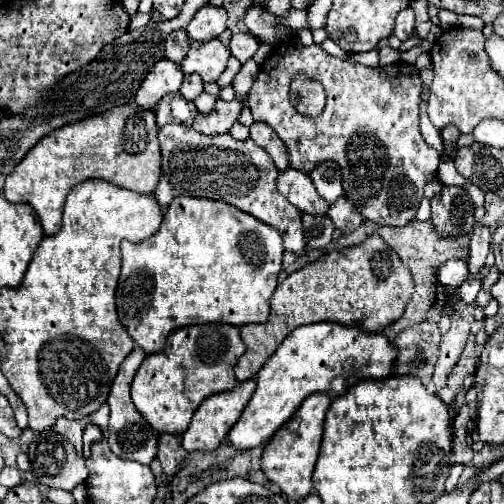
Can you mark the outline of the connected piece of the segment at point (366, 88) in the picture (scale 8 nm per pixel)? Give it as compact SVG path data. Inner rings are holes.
M284 41L260 65L260 73L256 77L256 83L252 85L248 105L254 121L268 123L284 141L284 145L288 147L288 163L292 169L308 173L316 167L316 163L336 161L342 171L344 195L358 207L364 219L380 225L402 227L404 223L410 223L416 217L418 205L424 197L424 185L436 177L440 163L440 153L426 145L420 133L420 93L420 73L414 65L408 65L404 61L370 69L358 63L332 57L320 45L304 47L292 41ZM294 73L304 73L320 81L328 93L326 109L316 119L298 115L298 111L288 101L288 89L294 79Z

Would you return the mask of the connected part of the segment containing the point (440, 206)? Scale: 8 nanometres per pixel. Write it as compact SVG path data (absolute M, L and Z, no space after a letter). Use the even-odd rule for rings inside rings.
M442 187L440 193L432 197L432 225L438 235L464 235L474 227L474 205L464 187Z

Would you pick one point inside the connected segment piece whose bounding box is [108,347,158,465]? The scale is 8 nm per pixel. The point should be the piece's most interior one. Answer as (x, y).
(130, 437)

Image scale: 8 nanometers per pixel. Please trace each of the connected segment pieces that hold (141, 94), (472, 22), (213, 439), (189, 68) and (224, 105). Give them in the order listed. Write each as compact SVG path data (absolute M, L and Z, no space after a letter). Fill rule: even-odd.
M160 59L160 63L156 63L154 69L142 81L134 103L140 105L142 109L152 111L164 95L180 89L182 79L184 79L184 73L180 65L172 63L170 59Z
M458 15L458 25L466 29L482 29L484 21L476 15Z
M248 379L228 393L220 393L216 397L212 395L208 399L204 399L202 407L196 409L196 415L192 417L188 431L182 435L182 445L186 447L186 451L214 451L224 441L224 437L228 435L232 425L238 421L238 417L242 415L242 411L246 407L246 403L250 401L254 389L256 389L256 381Z
M212 39L208 43L190 43L182 69L184 73L198 73L204 83L212 83L226 69L228 57L230 51L220 43L220 39Z
M218 99L214 109L208 115L196 115L192 127L202 135L212 135L212 137L222 135L222 133L230 131L230 127L236 123L240 111L242 111L242 107L240 107L238 99L234 99L230 103Z

